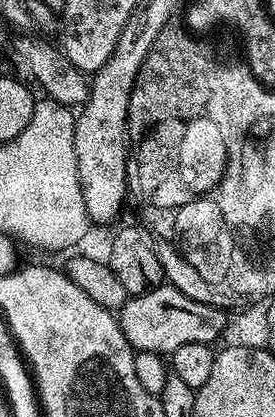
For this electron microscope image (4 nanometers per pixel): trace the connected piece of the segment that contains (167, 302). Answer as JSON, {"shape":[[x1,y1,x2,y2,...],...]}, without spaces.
{"shape":[[170,284,161,285,147,294,136,294,130,297,128,302,117,311,117,317,119,326,124,330,134,351,144,350,164,356,169,356,174,350,181,348,181,344,215,344,217,340,219,342,224,337,224,331,229,321,228,311,209,304,201,304,197,300,185,296,176,286]]}

